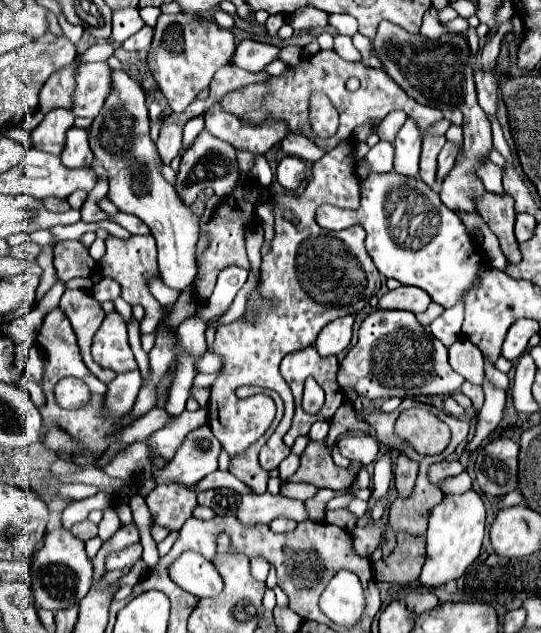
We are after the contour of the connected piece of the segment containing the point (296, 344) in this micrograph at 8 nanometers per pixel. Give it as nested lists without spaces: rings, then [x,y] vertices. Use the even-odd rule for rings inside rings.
[[[351,138],[343,140],[321,160],[313,162],[311,178],[299,196],[275,192],[271,194],[271,202],[275,236],[261,264],[261,292],[265,298],[275,298],[277,308],[261,306],[255,320],[239,318],[217,328],[213,352],[223,356],[225,366],[211,386],[207,407],[211,432],[221,442],[221,446],[227,448],[229,456],[235,456],[259,436],[263,436],[275,418],[275,402],[269,396],[239,399],[235,396],[235,388],[243,384],[259,384],[279,392],[285,402],[285,416],[261,448],[259,464],[263,470],[277,468],[291,452],[283,444],[283,436],[291,426],[293,396],[279,374],[279,362],[291,352],[313,346],[317,334],[329,322],[361,312],[369,298],[379,292],[375,276],[379,276],[381,288],[381,274],[365,250],[365,230],[361,226],[351,226],[341,232],[331,232],[319,228],[315,222],[315,208],[321,204],[335,204],[341,208],[359,206],[359,178],[355,170],[355,146]]]

